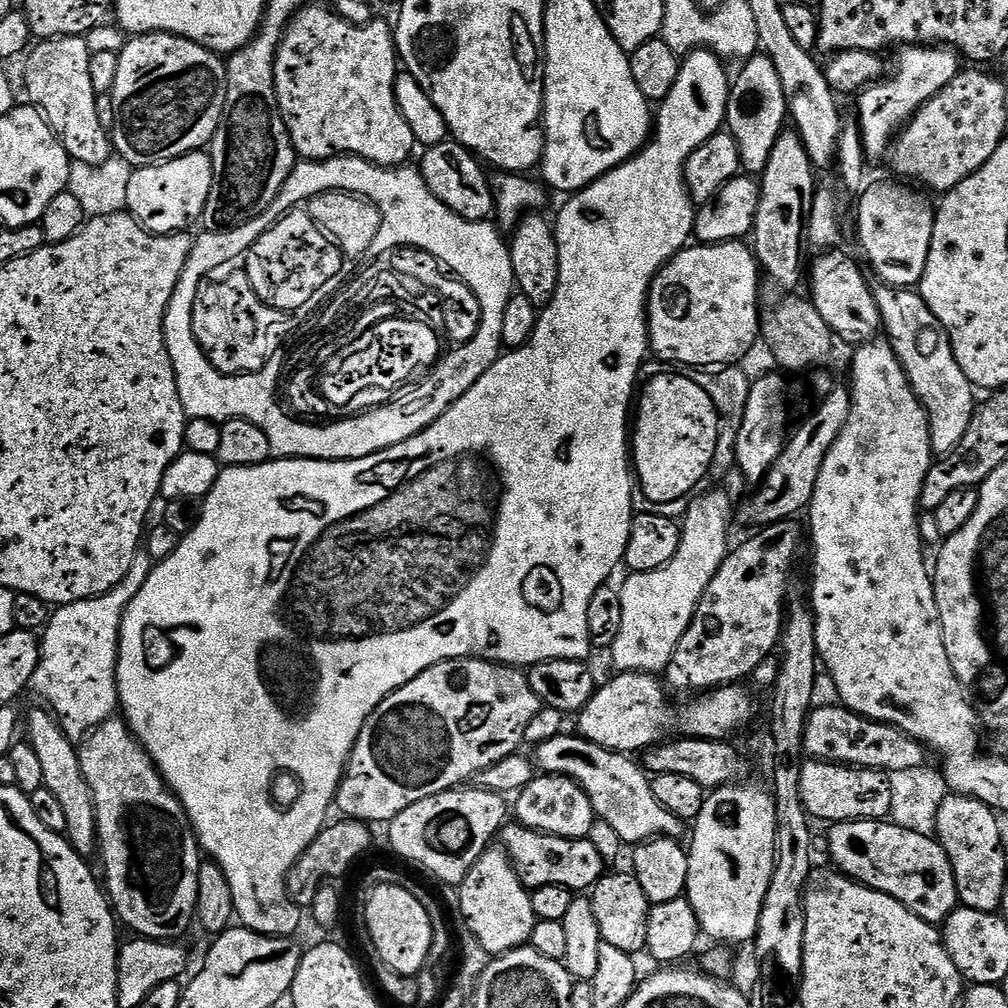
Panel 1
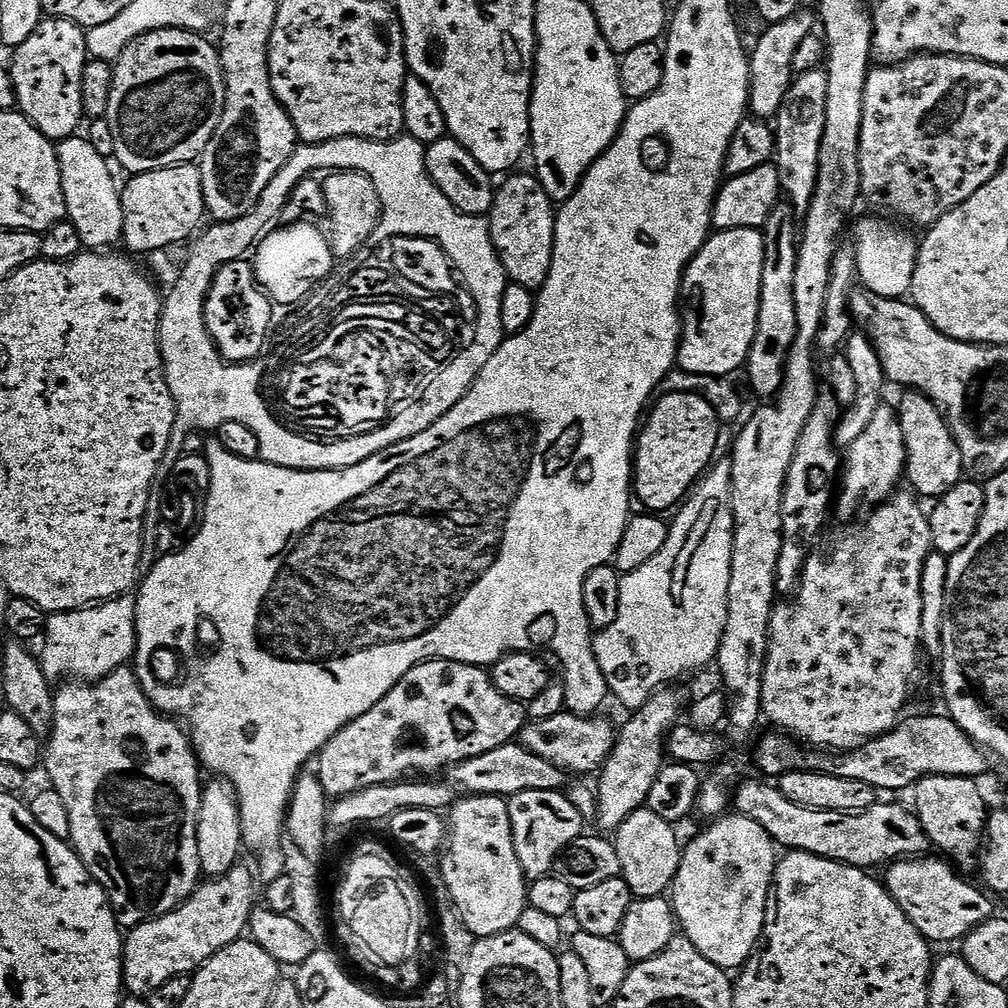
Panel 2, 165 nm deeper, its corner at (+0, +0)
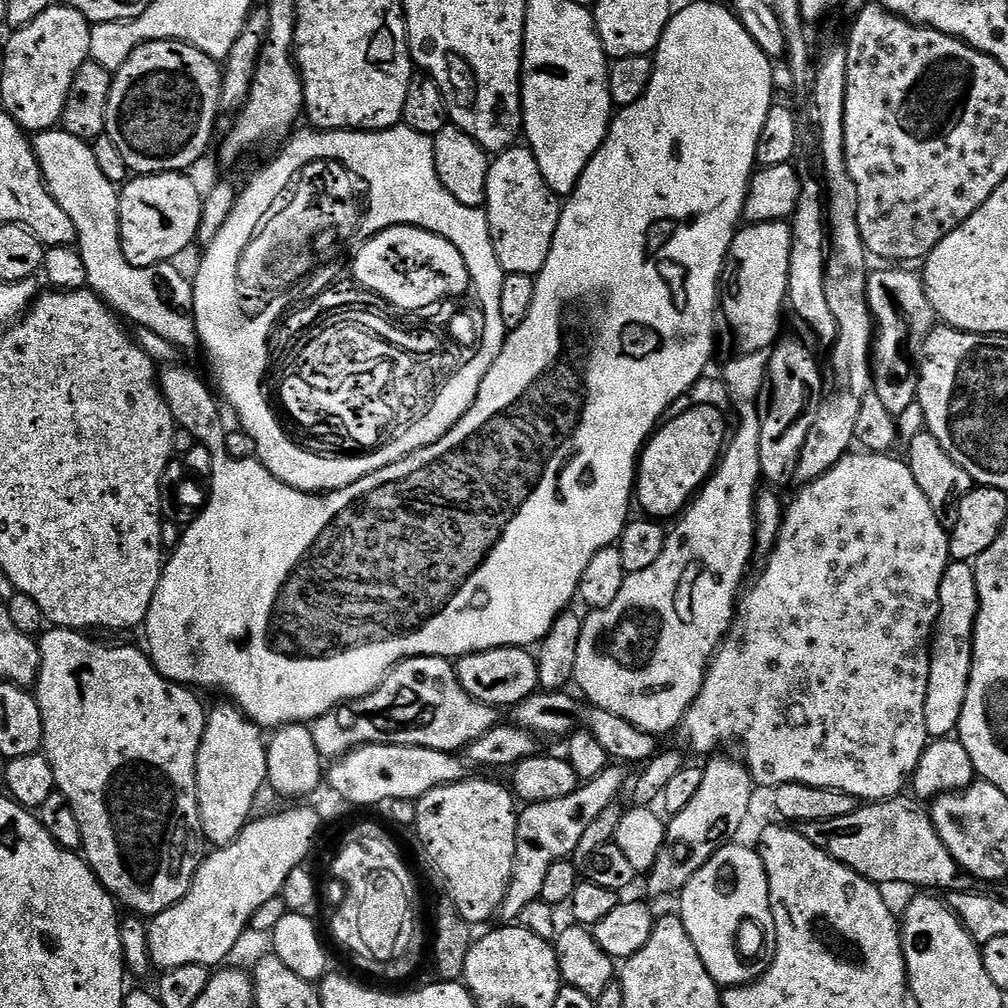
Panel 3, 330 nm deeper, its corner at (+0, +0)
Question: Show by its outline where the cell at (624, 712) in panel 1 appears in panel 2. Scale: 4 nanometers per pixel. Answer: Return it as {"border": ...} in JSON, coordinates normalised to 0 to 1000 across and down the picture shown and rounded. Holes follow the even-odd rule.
{"border":[[[561,704],[550,708],[550,712],[521,717],[520,723],[515,728],[514,737],[522,744],[526,744],[528,748],[534,748],[534,752],[542,752],[542,756],[550,756],[550,760],[561,763],[564,767],[587,766],[587,768],[591,768],[599,761],[599,757],[601,757],[603,750],[607,747],[607,742],[611,738],[613,729],[612,723],[610,721],[607,723],[605,715],[591,713],[595,712],[573,710],[566,704]]]}

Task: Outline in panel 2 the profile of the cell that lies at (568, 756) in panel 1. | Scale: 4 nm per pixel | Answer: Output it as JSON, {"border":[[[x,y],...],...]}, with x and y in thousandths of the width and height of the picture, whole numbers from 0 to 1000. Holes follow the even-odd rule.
{"border":[[[514,736],[499,738],[494,740],[494,744],[486,744],[482,748],[459,754],[457,758],[449,758],[442,766],[443,777],[457,787],[501,792],[522,784],[555,786],[561,781],[560,770],[561,763],[550,760],[550,756],[542,756],[542,752],[534,752],[534,748],[528,748]]]}

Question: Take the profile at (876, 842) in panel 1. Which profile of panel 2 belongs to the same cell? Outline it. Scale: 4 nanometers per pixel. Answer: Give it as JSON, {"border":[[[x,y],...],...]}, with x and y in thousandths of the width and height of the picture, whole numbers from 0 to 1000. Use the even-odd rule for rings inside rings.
{"border":[[[898,851],[880,858],[878,865],[881,866],[875,869],[876,876],[887,895],[891,895],[891,899],[900,907],[903,915],[907,915],[918,933],[926,938],[955,934],[967,921],[985,912],[985,890],[979,884],[971,885],[966,878],[959,877],[955,873],[957,870],[950,867],[949,862],[939,852],[921,852]]]}

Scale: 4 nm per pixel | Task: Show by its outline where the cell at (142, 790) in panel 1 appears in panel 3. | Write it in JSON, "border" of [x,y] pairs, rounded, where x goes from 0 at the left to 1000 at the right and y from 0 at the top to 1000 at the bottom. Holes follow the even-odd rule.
{"border":[[[52,621],[39,632],[40,668],[34,680],[34,689],[42,704],[44,717],[42,746],[47,750],[54,764],[57,783],[63,789],[65,796],[69,796],[73,804],[73,812],[77,812],[77,819],[81,823],[81,848],[91,861],[91,866],[99,873],[102,881],[111,888],[116,898],[123,900],[124,897],[128,901],[126,903],[128,906],[140,911],[150,911],[173,899],[187,886],[190,873],[204,848],[204,834],[194,787],[194,749],[202,727],[204,702],[198,699],[197,692],[193,690],[195,688],[189,682],[166,675],[140,644],[139,648],[135,643],[110,643],[109,640],[98,639],[87,631],[90,630],[74,623]]]}

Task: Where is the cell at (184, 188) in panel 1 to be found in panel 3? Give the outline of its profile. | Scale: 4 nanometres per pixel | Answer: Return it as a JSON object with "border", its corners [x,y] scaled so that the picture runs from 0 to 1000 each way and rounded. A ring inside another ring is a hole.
{"border":[[[157,171],[139,173],[128,178],[118,188],[119,195],[119,230],[121,252],[129,264],[151,265],[154,262],[174,259],[178,250],[183,250],[195,237],[198,229],[198,217],[202,207],[202,194],[194,188],[192,180],[183,171]]]}

